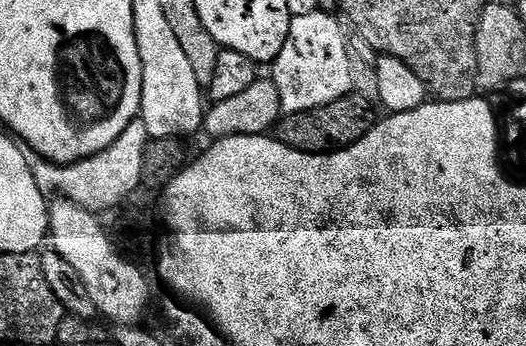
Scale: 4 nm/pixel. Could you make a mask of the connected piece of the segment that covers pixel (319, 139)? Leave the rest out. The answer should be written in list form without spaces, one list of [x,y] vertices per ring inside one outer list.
[[[355,93],[344,95],[338,101],[322,105],[318,109],[293,115],[285,114],[276,124],[274,135],[290,149],[305,151],[311,155],[326,155],[330,151],[341,151],[344,147],[354,145],[374,126],[372,107],[374,107],[373,100]]]

